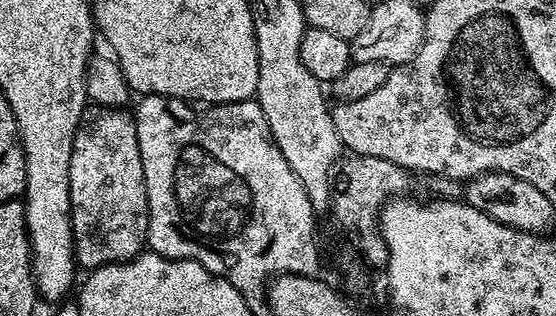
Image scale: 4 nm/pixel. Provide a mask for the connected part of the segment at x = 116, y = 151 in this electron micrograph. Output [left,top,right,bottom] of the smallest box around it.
[69,105,149,271]

